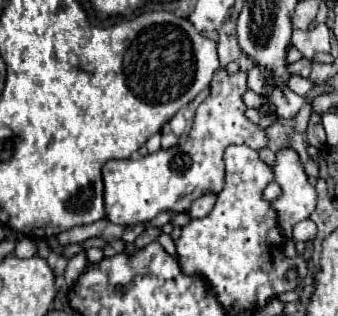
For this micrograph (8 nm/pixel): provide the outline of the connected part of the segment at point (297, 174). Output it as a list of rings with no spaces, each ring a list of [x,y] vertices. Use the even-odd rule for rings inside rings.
[[[282,149],[276,155],[274,179],[282,187],[282,197],[272,203],[278,211],[278,225],[284,237],[292,237],[292,227],[302,219],[308,219],[316,209],[316,191],[308,183],[298,153],[292,149]]]

